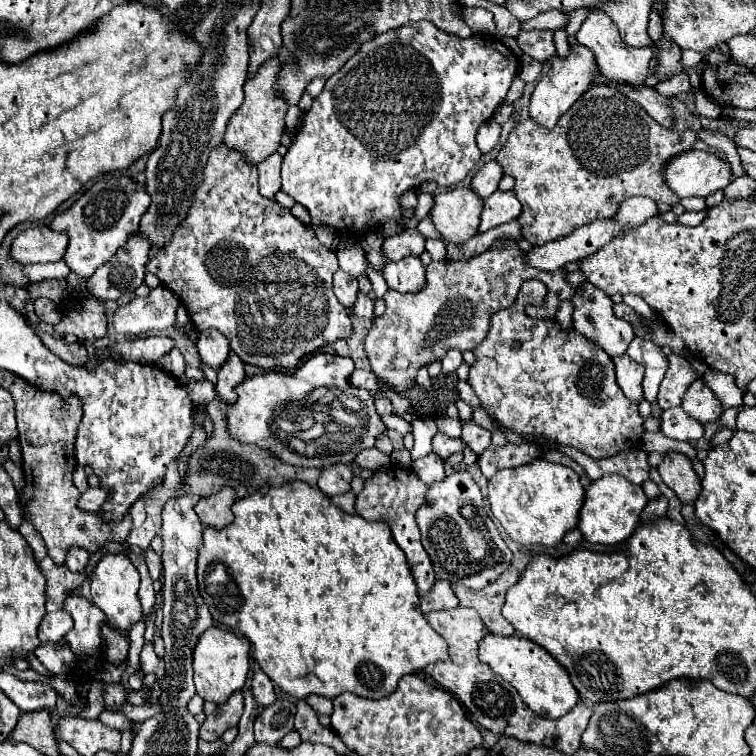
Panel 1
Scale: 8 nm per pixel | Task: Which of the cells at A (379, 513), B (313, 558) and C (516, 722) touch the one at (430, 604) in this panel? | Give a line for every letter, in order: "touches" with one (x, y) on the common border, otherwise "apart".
A: touches (429, 589)
B: touches (419, 606)
C: touches (442, 610)

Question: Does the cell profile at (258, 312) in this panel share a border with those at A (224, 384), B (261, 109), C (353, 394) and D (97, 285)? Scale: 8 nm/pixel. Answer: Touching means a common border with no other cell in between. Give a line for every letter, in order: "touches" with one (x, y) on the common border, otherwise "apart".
A: touches (238, 357)
B: touches (240, 153)
C: touches (298, 366)
D: touches (146, 262)

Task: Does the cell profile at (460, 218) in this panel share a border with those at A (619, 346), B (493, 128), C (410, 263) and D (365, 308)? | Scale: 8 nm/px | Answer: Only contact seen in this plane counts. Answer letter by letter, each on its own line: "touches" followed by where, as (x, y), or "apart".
A: apart
B: apart
C: apart
D: apart

